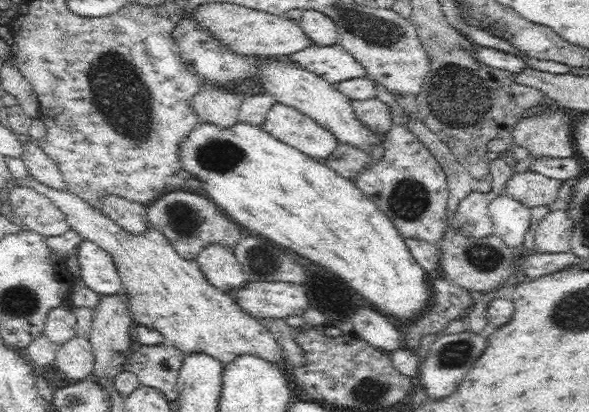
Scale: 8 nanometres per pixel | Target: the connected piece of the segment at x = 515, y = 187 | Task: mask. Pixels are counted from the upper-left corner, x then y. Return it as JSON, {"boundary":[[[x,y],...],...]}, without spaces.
{"boundary":[[[532,171],[513,173],[506,181],[504,191],[527,208],[549,205],[560,191],[562,180],[554,179]]]}

